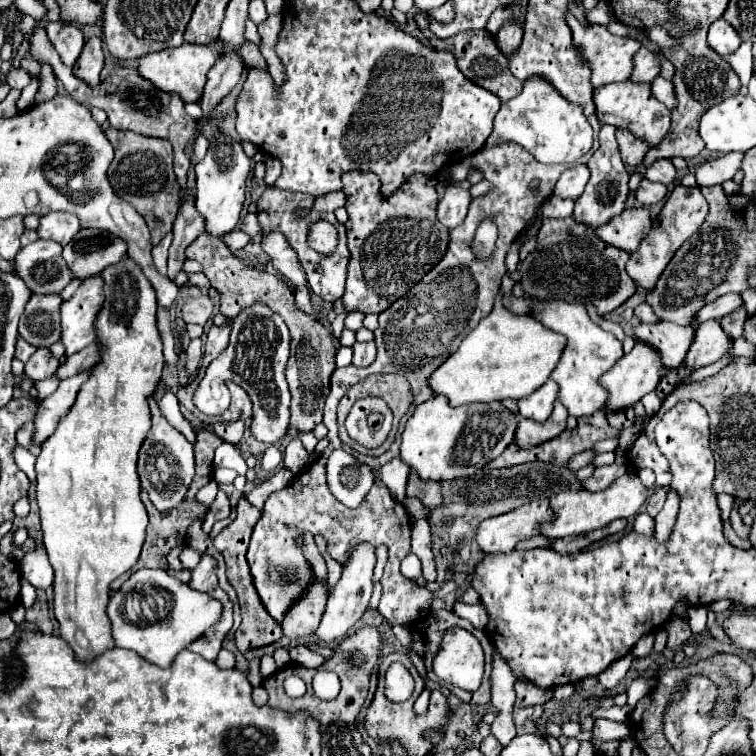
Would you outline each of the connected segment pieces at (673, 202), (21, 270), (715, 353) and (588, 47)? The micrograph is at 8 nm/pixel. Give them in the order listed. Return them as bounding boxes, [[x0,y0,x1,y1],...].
[[626,183,708,291],[14,239,72,295],[682,321,732,369],[568,15,642,87]]

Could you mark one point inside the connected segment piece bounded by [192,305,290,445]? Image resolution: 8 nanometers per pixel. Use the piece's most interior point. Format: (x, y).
(255, 358)

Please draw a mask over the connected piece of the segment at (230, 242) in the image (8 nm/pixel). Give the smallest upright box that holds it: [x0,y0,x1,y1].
[222,230,250,251]

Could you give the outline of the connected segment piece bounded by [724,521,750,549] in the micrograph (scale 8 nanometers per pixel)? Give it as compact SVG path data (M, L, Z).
M730 521L724 523L724 535L728 537L728 541L730 541L732 545L742 547L742 549L750 549L750 543L748 543L748 541L742 541L742 539L736 535L736 531L732 529L732 523L730 523Z

